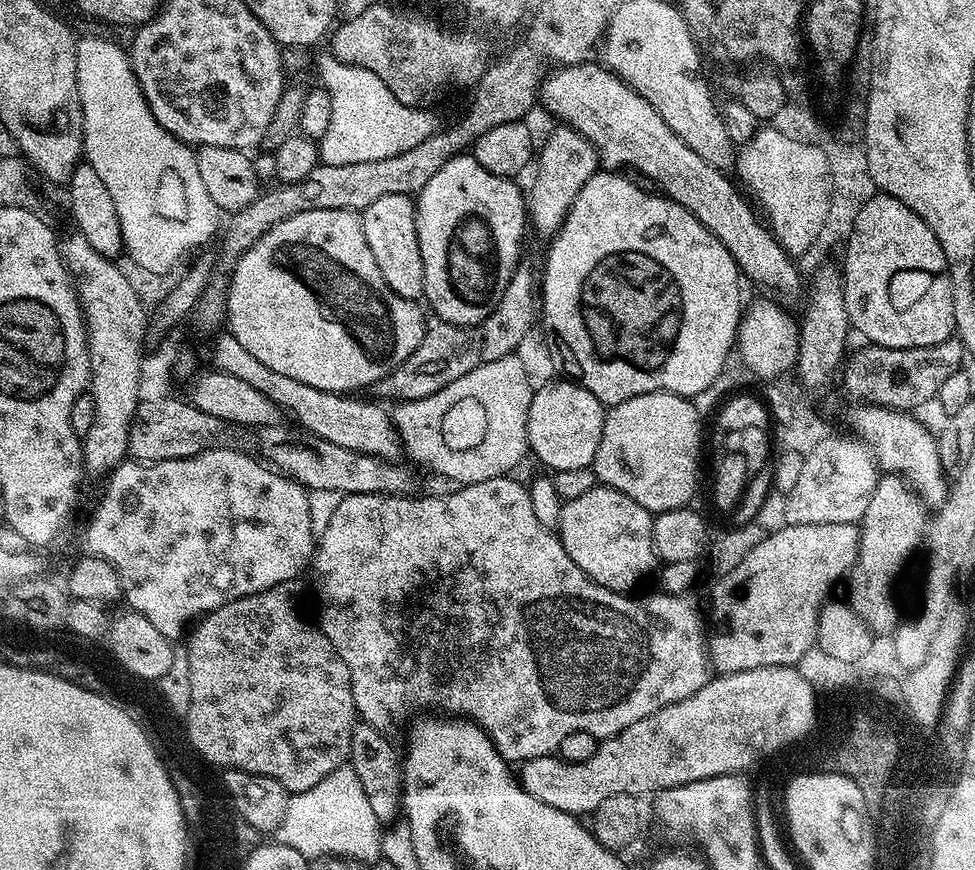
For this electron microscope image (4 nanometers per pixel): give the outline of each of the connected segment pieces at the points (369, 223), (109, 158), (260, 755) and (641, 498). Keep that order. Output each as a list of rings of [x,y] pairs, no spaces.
[[[386,194],[386,198],[378,198],[378,202],[370,202],[370,206],[364,208],[360,221],[366,246],[370,246],[370,254],[374,254],[378,274],[382,274],[384,284],[390,286],[392,295],[419,301],[424,295],[424,263],[422,250],[418,246],[413,197]]]
[[[81,35],[76,41],[76,69],[84,119],[83,159],[94,166],[114,198],[126,256],[142,271],[164,276],[191,248],[218,232],[218,209],[199,177],[196,152],[158,126],[123,47],[100,36]]]
[[[299,579],[278,582],[258,594],[243,596],[230,601],[226,606],[215,608],[207,613],[191,629],[186,640],[188,650],[188,669],[190,670],[190,702],[184,720],[191,724],[192,739],[196,742],[195,749],[201,761],[209,760],[217,764],[220,770],[233,768],[250,774],[262,774],[266,778],[274,778],[274,782],[282,782],[282,786],[289,794],[305,792],[310,786],[318,786],[326,774],[345,767],[349,763],[351,754],[351,735],[358,723],[356,707],[354,706],[354,694],[350,686],[350,670],[346,670],[346,662],[338,658],[334,646],[330,646],[330,638],[321,632],[315,623],[312,624],[300,613],[300,595],[304,588]]]
[[[673,392],[638,394],[626,402],[611,405],[604,417],[602,442],[598,442],[592,473],[603,487],[634,498],[638,506],[653,514],[689,507],[696,492],[696,471],[700,468],[700,420],[702,414],[692,405],[691,399]]]

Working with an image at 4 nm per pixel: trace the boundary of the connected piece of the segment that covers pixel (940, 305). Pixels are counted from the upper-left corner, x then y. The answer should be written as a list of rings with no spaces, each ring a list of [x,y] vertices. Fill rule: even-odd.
[[[875,194],[858,212],[852,232],[846,239],[842,279],[848,311],[848,323],[865,337],[867,343],[887,348],[934,346],[953,339],[956,330],[952,279],[948,276],[946,254],[934,238],[934,230],[898,198]]]

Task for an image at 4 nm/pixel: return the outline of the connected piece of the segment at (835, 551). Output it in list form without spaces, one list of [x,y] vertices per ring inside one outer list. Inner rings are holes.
[[[846,522],[787,524],[784,528],[769,531],[764,540],[758,542],[758,546],[754,546],[734,570],[723,573],[712,588],[711,628],[707,637],[711,667],[723,674],[766,666],[797,665],[806,650],[816,644],[820,609],[829,599],[828,591],[851,572],[859,549],[859,527]]]

